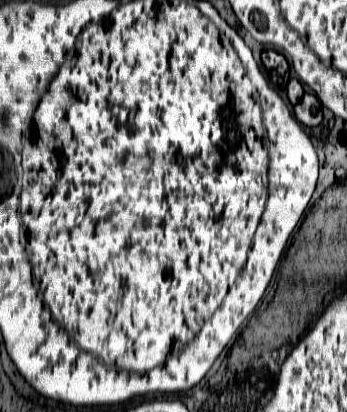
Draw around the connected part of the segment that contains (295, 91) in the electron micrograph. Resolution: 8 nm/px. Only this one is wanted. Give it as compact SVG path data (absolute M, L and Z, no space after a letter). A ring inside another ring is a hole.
M291 78L286 86L287 97L292 105L297 104L304 94L301 82L295 78Z

